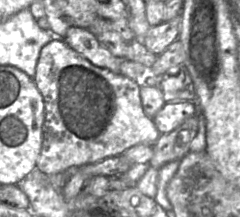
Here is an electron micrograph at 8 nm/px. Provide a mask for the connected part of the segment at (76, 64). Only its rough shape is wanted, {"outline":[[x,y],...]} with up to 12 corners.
{"outline":[[63,39],[32,79],[46,175],[154,145],[134,80]]}

